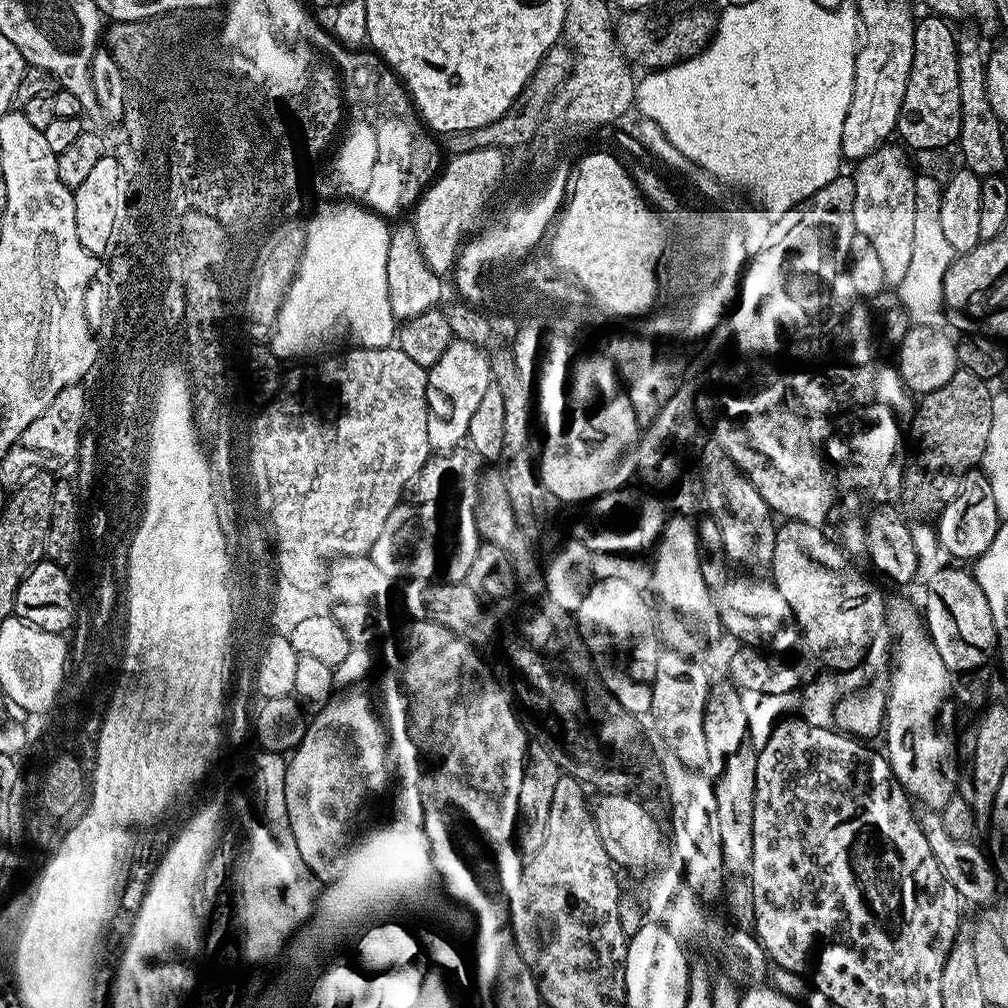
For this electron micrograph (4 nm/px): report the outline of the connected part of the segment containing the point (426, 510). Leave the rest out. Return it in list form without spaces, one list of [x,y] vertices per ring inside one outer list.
[[[401,502],[392,508],[370,540],[374,566],[390,578],[432,578],[443,573],[449,580],[467,581],[470,562],[474,562],[474,554],[482,542],[471,507],[440,507],[439,503]]]

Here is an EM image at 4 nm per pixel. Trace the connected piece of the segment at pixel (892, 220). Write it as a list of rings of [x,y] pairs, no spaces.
[[[885,142],[875,148],[869,156],[855,161],[854,206],[852,207],[852,227],[859,235],[864,236],[874,246],[878,259],[882,262],[885,281],[889,285],[899,286],[906,274],[906,266],[910,266],[910,253],[914,250],[914,182],[916,176],[908,165],[909,153],[899,143]]]

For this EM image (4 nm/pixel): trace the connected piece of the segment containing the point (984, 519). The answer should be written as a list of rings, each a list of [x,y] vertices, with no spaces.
[[[973,470],[964,475],[963,487],[958,495],[935,517],[934,535],[940,541],[943,551],[951,559],[952,556],[956,559],[953,561],[975,562],[990,546],[990,542],[994,542],[994,534],[998,534],[1001,519],[998,506],[994,506],[986,474],[983,470]]]

